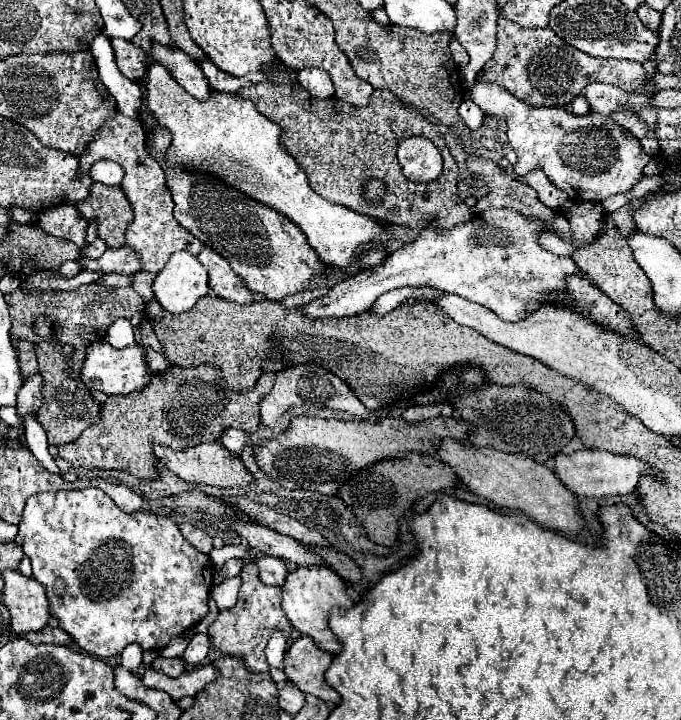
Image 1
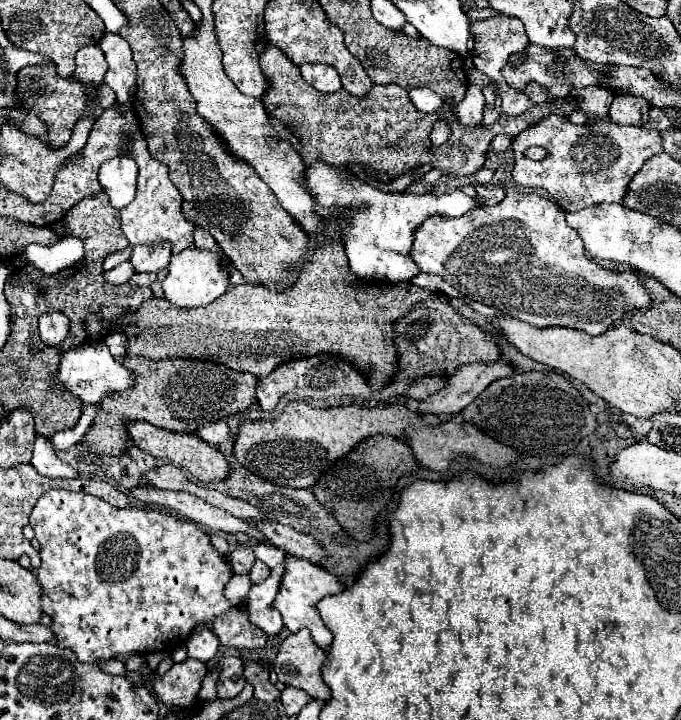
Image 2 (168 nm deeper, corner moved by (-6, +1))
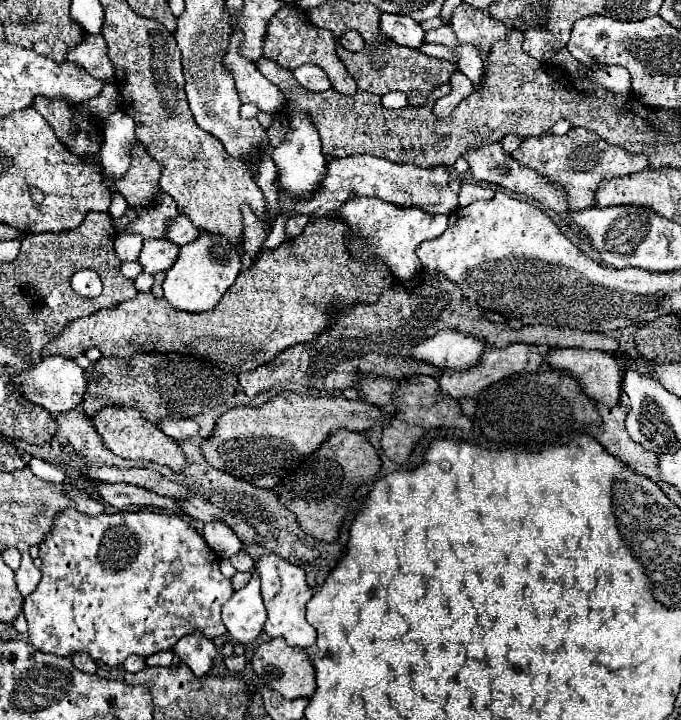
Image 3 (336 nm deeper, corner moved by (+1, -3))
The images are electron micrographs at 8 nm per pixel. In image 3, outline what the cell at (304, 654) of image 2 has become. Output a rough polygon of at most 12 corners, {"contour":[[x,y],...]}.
{"contour":[[275,638],[253,670],[283,698],[311,698],[315,670],[305,648]]}

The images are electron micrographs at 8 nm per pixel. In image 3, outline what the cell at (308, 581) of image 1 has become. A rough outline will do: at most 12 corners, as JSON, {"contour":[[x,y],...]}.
{"contour":[[277,554],[257,560],[269,638],[311,648],[303,618],[313,598],[303,568]]}

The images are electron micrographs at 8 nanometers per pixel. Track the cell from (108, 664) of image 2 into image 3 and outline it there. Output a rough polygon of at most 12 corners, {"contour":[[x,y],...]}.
{"contour":[[75,654],[73,664],[87,674],[97,672],[97,664],[89,654]]}

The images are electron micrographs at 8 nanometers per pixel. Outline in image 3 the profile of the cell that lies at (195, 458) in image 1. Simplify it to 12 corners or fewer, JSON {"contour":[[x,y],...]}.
{"contour":[[135,408],[95,414],[97,432],[121,458],[181,470],[179,442]]}

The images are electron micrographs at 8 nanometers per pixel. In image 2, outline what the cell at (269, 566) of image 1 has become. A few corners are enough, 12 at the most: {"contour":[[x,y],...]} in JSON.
{"contour":[[256,560],[248,576],[252,584],[268,578],[268,566]]}

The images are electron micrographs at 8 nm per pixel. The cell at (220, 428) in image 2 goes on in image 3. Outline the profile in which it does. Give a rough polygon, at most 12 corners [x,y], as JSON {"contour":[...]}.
{"contour":[[165,418],[159,428],[173,440],[189,440],[199,434],[191,418]]}

